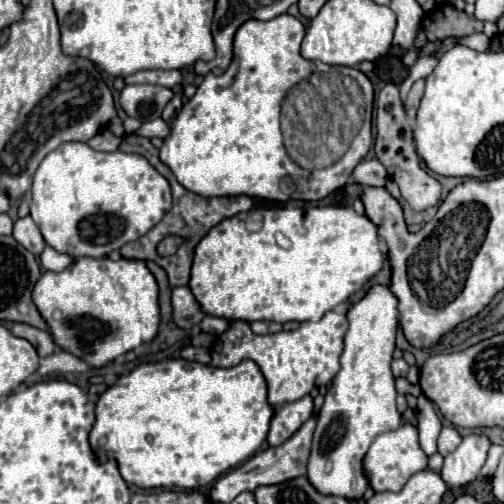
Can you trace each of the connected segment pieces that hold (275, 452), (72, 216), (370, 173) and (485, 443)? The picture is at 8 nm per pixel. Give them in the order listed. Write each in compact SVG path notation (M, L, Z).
M317 415L309 417L303 423L303 427L293 437L289 437L283 445L279 445L279 447L267 447L265 451L255 453L251 459L247 459L237 469L231 469L229 473L225 473L223 477L219 477L213 483L211 491L209 491L209 499L213 503L217 503L217 501L219 503L231 503L243 491L255 491L261 485L279 485L283 481L291 481L295 477L305 475L305 465L307 465L307 459L309 459L309 449L311 449L311 439L313 439L315 425L317 425Z
M63 143L51 151L33 175L31 219L37 223L45 243L71 257L105 257L125 243L139 239L157 225L171 205L169 181L153 169L139 153L101 153L87 143Z
M361 161L355 169L353 169L353 181L359 185L371 185L371 187L385 187L389 175L387 169L377 161Z
M467 435L463 443L445 457L441 477L449 487L461 487L477 479L485 459L487 451L491 447L491 441L487 435Z

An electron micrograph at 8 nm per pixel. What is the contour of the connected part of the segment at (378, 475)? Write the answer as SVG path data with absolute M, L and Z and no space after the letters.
M403 423L395 431L381 433L369 447L369 453L365 457L365 469L369 469L369 483L371 487L379 491L397 491L405 481L417 473L427 469L427 455L419 447L419 437L417 437L417 427L411 423Z

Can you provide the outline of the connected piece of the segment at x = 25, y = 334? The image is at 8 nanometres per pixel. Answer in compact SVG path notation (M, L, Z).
M15 323L11 333L15 337L21 337L21 339L27 339L39 353L39 357L47 357L55 351L55 343L49 335L49 331L43 331L43 329L37 329L33 325L25 325L25 323Z

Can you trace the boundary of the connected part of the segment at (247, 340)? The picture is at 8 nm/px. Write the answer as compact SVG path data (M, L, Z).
M329 311L321 321L305 321L301 323L295 331L279 331L279 333L271 333L271 335L255 335L249 329L247 321L229 321L229 329L223 331L215 343L215 347L211 349L211 365L215 367L233 367L243 359L251 359L255 361L269 385L269 403L279 409L283 403L289 401L297 401L303 395L311 393L313 387L321 387L327 385L339 371L339 355L343 351L343 337L347 333L347 317L335 311Z

